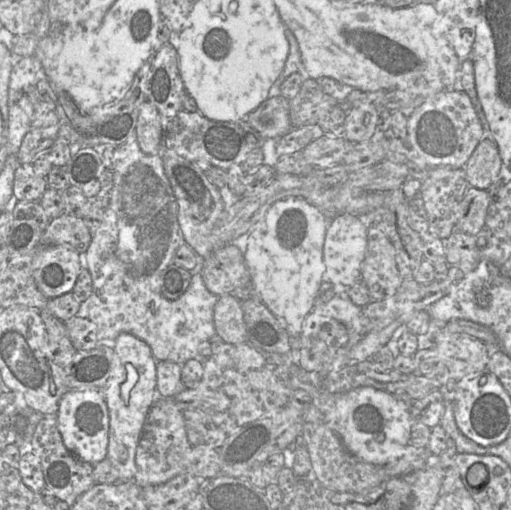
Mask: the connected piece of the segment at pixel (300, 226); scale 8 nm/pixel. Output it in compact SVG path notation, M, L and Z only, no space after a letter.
M301 197L274 202L252 228L244 254L250 283L260 300L278 319L290 336L301 333L306 316L313 310L318 290L325 277L323 245L327 218Z

